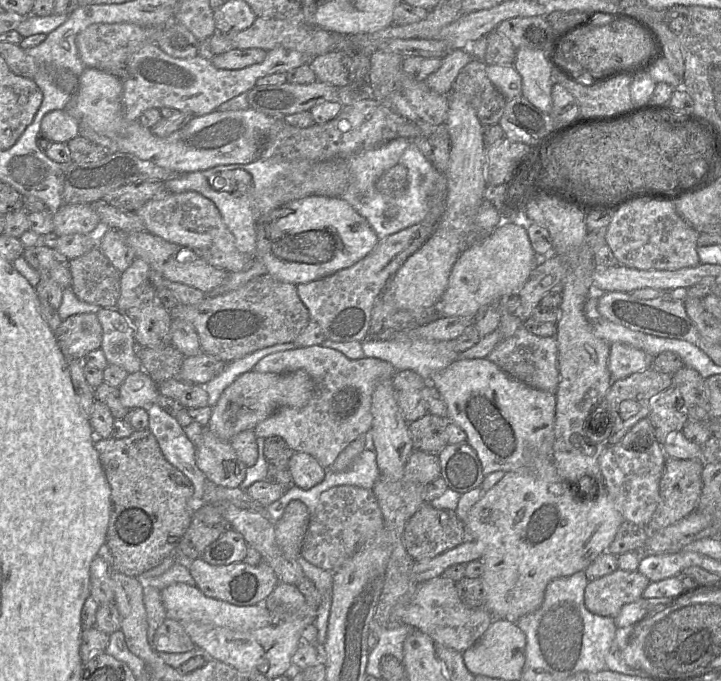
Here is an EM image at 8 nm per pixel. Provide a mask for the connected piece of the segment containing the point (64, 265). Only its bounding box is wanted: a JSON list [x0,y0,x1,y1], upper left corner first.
[23,245,71,290]

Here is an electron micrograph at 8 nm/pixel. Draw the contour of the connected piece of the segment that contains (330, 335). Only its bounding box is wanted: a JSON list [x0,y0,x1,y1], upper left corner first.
[297,202,444,342]

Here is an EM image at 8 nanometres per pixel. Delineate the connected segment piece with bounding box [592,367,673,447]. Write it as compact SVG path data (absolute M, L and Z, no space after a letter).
M649 367L624 379L612 382L604 399L592 411L593 415L594 411L599 410L602 406L608 427L610 427L609 447L619 444L621 439L639 420L648 417L652 398L669 388L672 385L672 378L673 376L670 374L661 373Z

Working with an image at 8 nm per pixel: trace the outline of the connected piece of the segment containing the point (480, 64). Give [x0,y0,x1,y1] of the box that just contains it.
[451,59,506,125]

